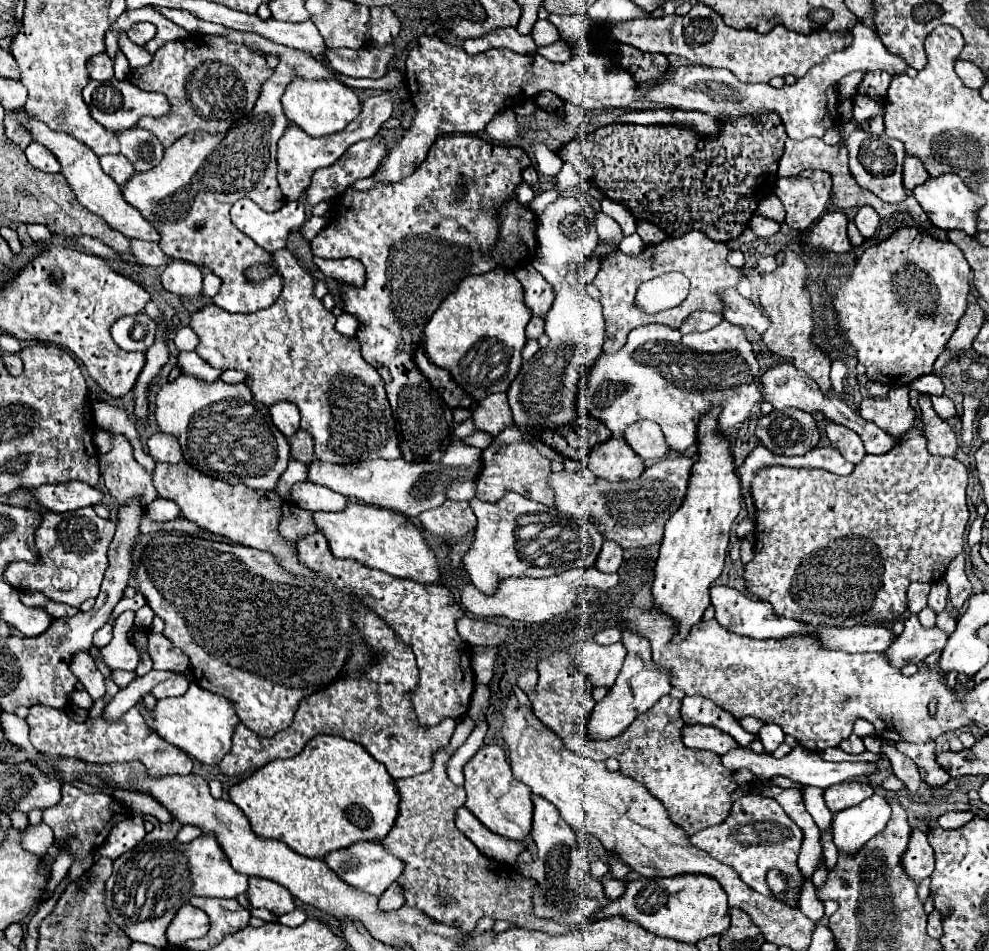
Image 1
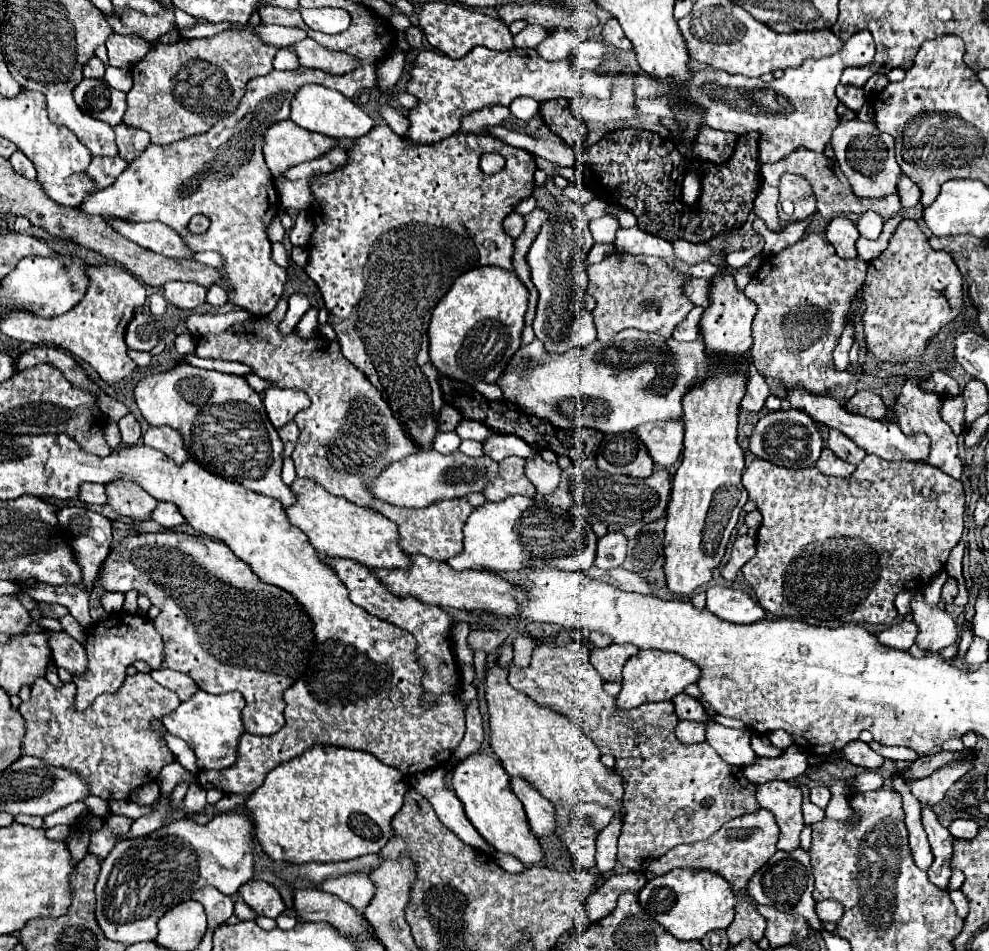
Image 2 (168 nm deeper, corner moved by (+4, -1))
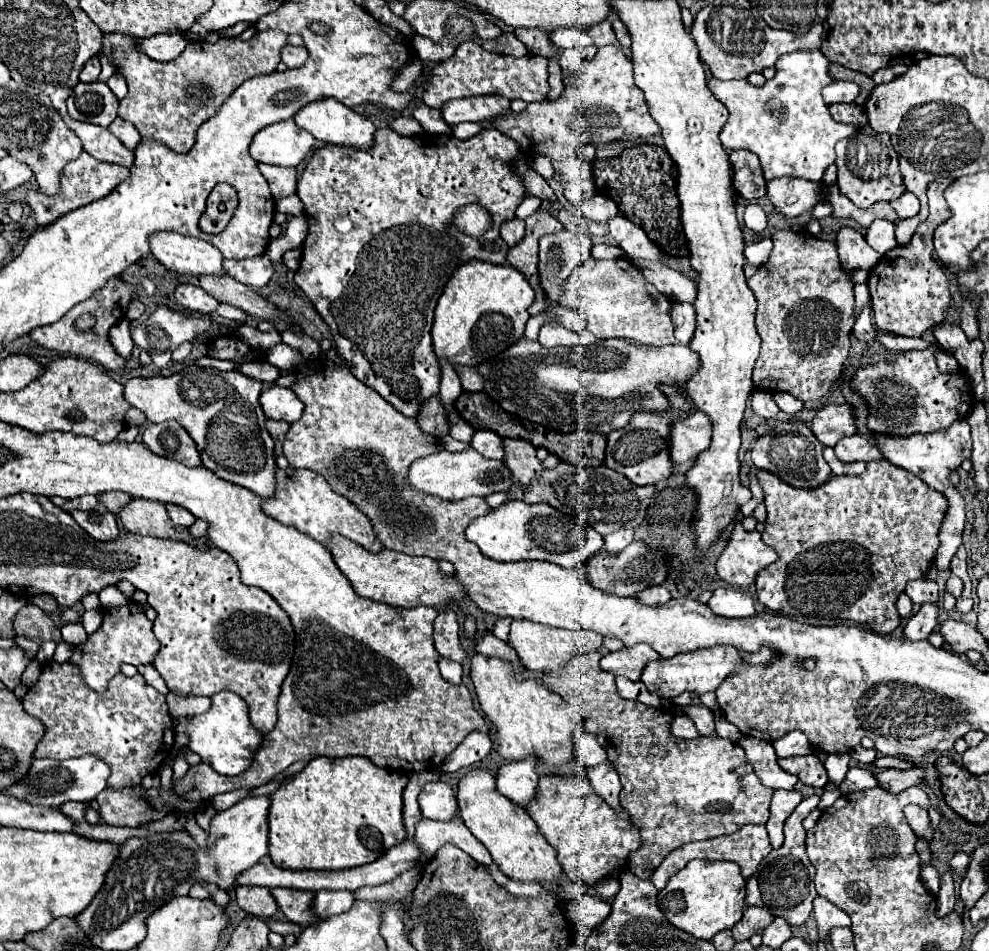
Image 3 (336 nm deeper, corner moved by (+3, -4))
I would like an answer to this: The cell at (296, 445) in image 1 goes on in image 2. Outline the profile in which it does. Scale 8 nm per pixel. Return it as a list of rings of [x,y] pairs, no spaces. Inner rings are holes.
[[[288,422],[286,426],[282,426],[278,430],[278,434],[280,434],[280,440],[284,442],[284,456],[290,456],[294,446],[296,446],[296,440],[298,440],[298,426],[296,426],[296,422]]]

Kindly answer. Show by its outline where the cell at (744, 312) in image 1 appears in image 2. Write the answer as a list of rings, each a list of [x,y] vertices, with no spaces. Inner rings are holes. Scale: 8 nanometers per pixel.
[[[690,278],[690,282],[684,284],[684,294],[686,294],[696,306],[702,306],[702,308],[708,308],[708,306],[710,306],[708,292],[710,292],[710,282],[704,280],[704,278]]]

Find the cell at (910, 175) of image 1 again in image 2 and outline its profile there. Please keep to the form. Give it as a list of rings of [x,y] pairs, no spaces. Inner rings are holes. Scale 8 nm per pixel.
[[[902,174],[898,182],[898,196],[900,196],[902,208],[912,208],[920,202],[920,188],[908,176]]]

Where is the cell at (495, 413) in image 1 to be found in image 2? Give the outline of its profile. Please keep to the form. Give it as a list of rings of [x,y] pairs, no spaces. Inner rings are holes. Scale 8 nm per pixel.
[[[478,380],[478,382],[474,382],[474,386],[476,386],[476,390],[482,392],[488,400],[498,400],[498,398],[502,398],[502,392],[500,392],[500,388],[498,388],[496,384],[488,384],[488,382]]]

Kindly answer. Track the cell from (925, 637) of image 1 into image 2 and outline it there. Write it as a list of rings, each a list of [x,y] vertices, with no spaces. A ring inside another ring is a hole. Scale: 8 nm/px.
[[[916,590],[914,596],[912,596],[912,620],[918,624],[918,628],[922,628],[922,636],[918,636],[918,646],[920,648],[926,648],[928,652],[938,652],[946,646],[952,646],[956,640],[958,640],[958,626],[956,622],[950,618],[950,614],[946,610],[940,610],[938,606],[930,606],[926,600],[924,600],[924,590]]]

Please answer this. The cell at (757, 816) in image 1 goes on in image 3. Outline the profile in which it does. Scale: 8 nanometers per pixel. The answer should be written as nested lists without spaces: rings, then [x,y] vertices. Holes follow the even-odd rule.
[[[749,823],[747,827],[741,827],[739,831],[735,831],[735,833],[731,833],[731,835],[721,835],[721,837],[715,837],[715,839],[707,839],[707,841],[687,843],[687,845],[675,849],[675,851],[673,851],[671,855],[667,855],[667,859],[663,859],[663,863],[653,871],[651,883],[653,883],[657,889],[665,887],[667,879],[669,879],[671,875],[675,875],[677,871],[681,871],[691,859],[707,859],[707,861],[711,861],[711,859],[723,859],[723,861],[739,863],[741,875],[747,879],[747,877],[751,877],[751,875],[755,873],[757,865],[759,865],[771,851],[773,851],[773,847],[771,847],[771,843],[769,843],[769,835],[767,835],[765,825],[753,825],[753,823]]]

